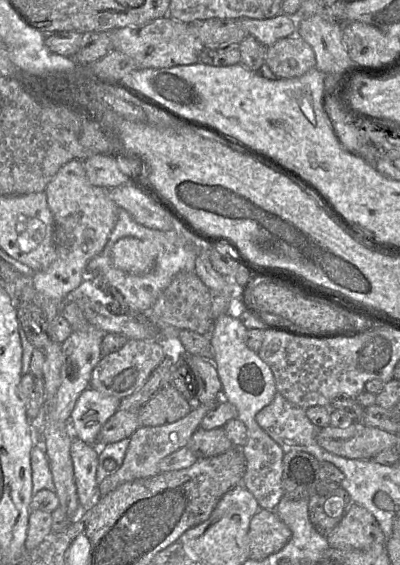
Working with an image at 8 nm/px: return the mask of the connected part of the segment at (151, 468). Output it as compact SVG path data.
M221 397L207 404L196 404L197 407L192 408L185 417L176 422L161 426L140 426L129 438L130 442L122 465L99 484L98 497L107 495L126 482L160 473L159 462L169 454L187 446L192 434L200 428L204 416L219 404L220 399Z

